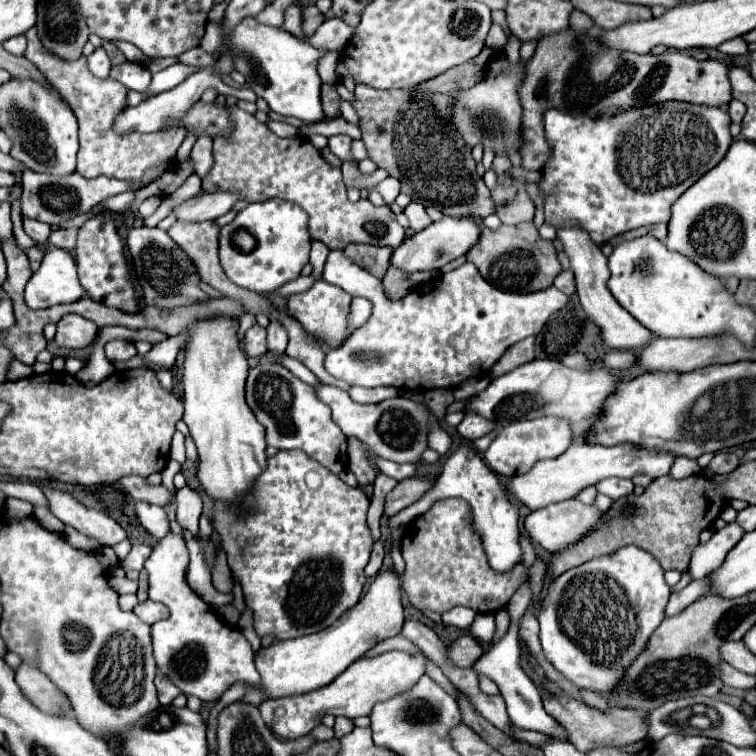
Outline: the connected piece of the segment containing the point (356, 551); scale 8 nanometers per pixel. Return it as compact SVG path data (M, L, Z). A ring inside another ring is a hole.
M283 450L267 460L265 472L257 478L251 494L245 496L245 506L251 510L239 518L229 508L215 504L211 518L227 552L229 568L241 582L245 604L255 614L255 630L261 638L273 632L275 642L281 642L319 632L359 602L367 580L363 568L373 546L365 524L369 498L361 488L347 486L303 450Z

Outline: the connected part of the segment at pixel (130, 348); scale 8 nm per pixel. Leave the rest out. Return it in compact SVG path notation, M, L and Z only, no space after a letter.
M109 340L105 344L105 354L109 360L129 360L137 354L137 350L131 340Z

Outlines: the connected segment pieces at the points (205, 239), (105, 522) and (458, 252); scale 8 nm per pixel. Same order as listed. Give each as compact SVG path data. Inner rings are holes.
M207 220L207 222L175 222L169 228L169 236L189 254L189 258L193 258L193 262L197 266L197 272L201 274L203 282L207 282L213 288L217 288L219 292L223 292L223 296L243 300L243 304L247 306L247 310L253 312L253 314L257 314L257 312L269 312L271 304L265 298L261 298L261 296L257 296L257 294L253 294L253 292L249 292L245 288L237 288L227 278L227 274L223 272L223 268L219 264L219 256L217 256L217 248L219 248L217 246L217 240L219 240L219 226L217 226L217 222L213 222L213 220Z
M45 486L41 490L49 502L49 510L63 524L69 524L75 530L95 538L103 546L113 546L125 538L125 530L109 514L85 508L67 492L45 488Z
M443 216L443 220L433 222L421 232L415 232L413 236L405 238L391 254L391 266L403 270L403 272L417 272L417 270L439 270L447 262L463 256L479 238L479 222L475 218L449 218Z

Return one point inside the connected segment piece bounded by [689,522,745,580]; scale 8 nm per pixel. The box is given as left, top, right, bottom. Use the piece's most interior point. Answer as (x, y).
(705, 557)

